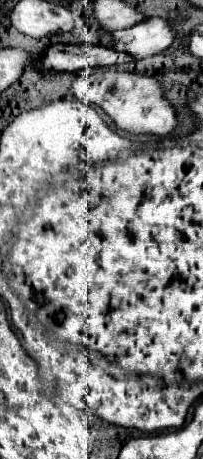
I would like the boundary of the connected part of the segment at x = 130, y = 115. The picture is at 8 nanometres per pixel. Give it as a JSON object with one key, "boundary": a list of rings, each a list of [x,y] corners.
{"boundary":[[[123,67],[93,69],[89,73],[75,77],[73,95],[75,95],[75,99],[79,99],[87,105],[101,107],[115,121],[115,125],[119,129],[127,131],[131,137],[137,137],[137,135],[167,137],[177,129],[177,111],[165,99],[163,87],[155,77],[137,75]]]}

